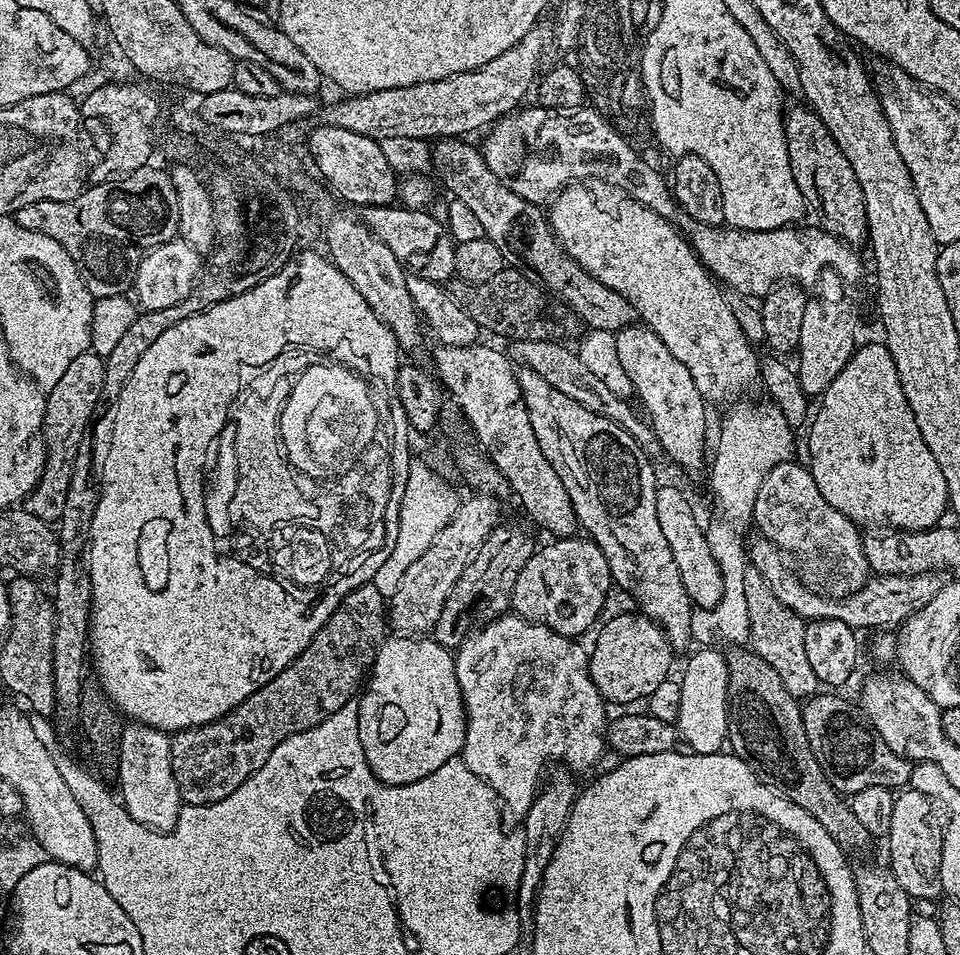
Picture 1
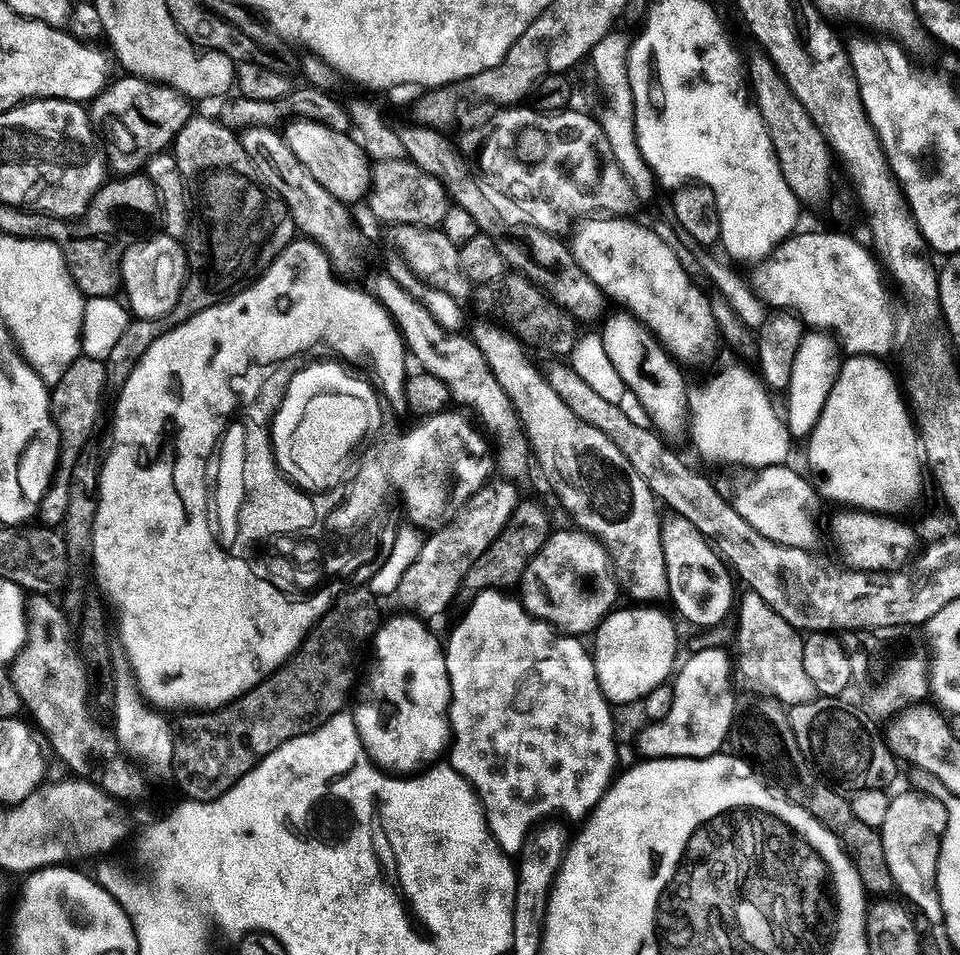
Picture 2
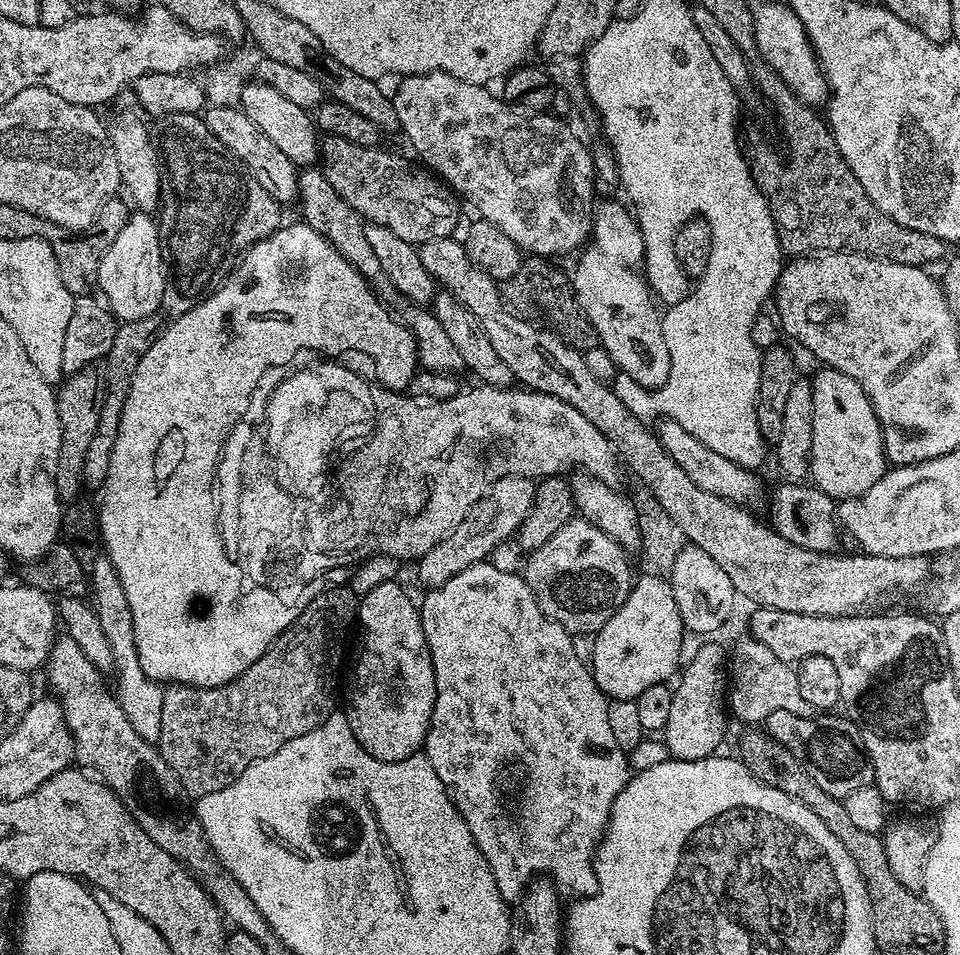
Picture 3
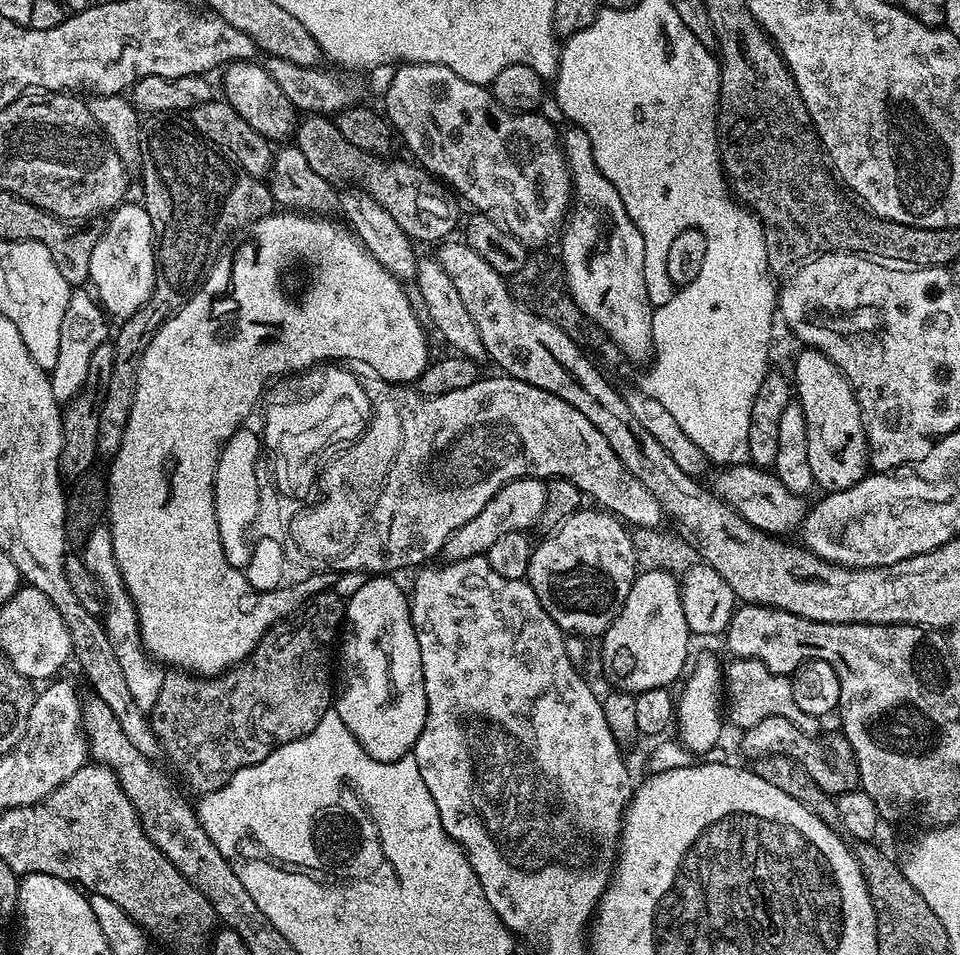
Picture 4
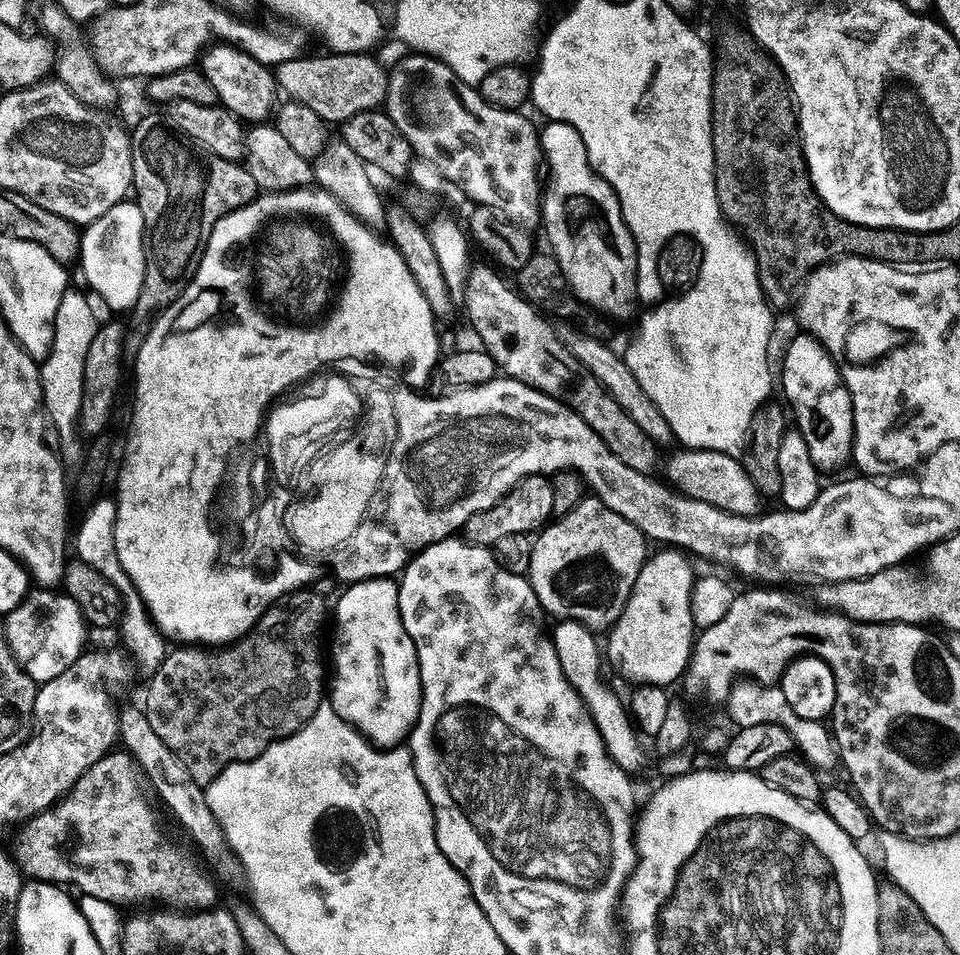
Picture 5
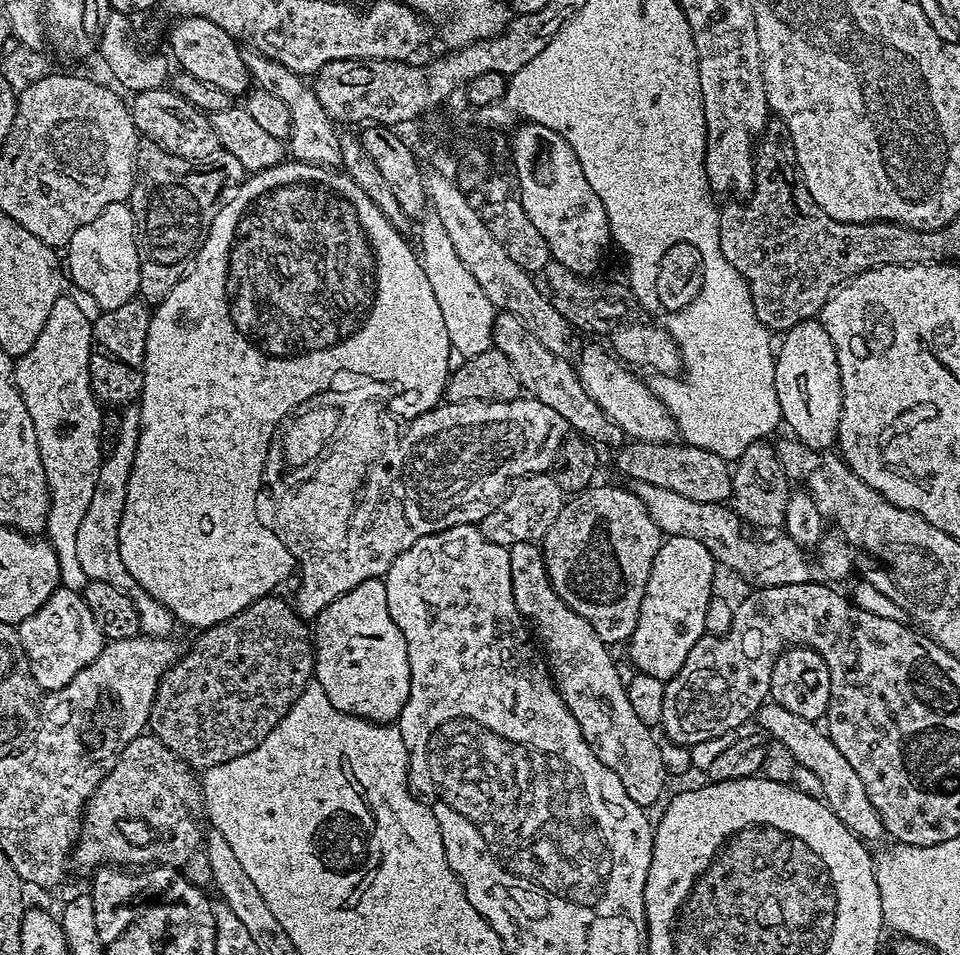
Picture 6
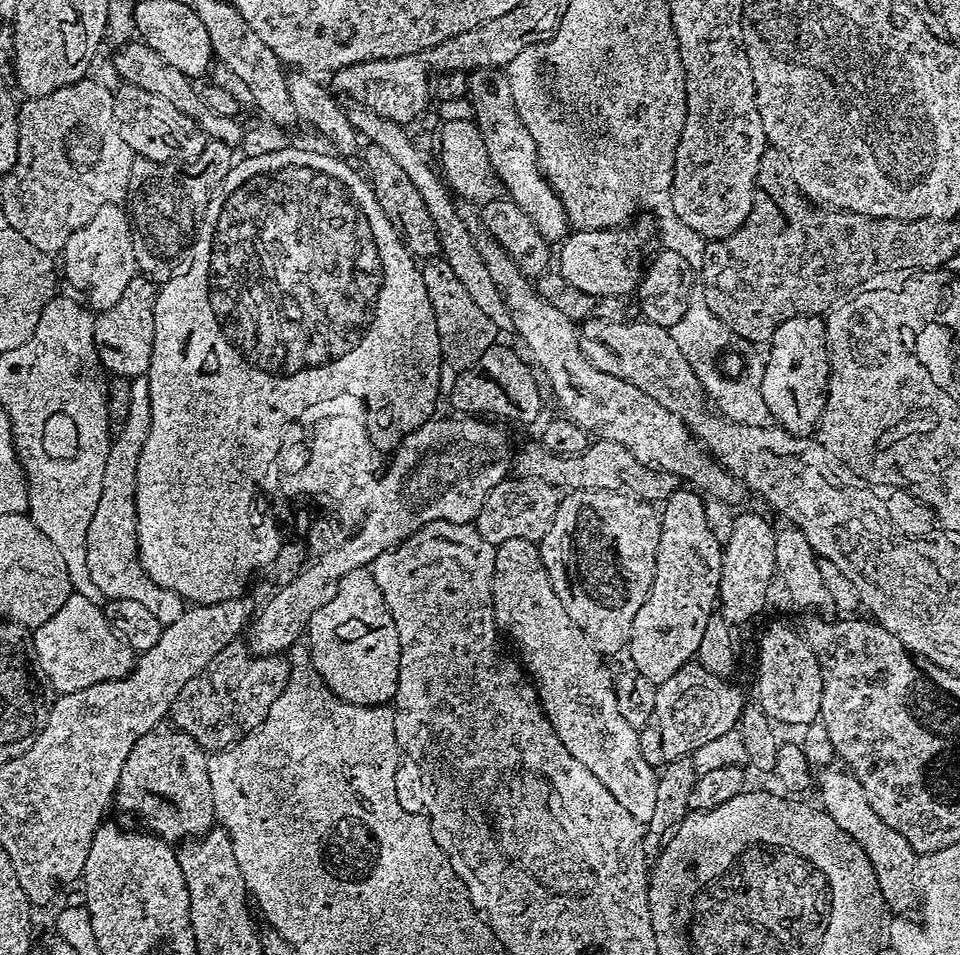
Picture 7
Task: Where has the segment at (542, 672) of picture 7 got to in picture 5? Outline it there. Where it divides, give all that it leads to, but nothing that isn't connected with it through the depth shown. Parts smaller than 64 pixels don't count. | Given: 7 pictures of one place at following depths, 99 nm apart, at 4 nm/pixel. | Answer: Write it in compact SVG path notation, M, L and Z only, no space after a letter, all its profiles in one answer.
M560 620L557 625L556 629L551 629L550 635L552 644L556 647L558 662L562 662L562 670L570 686L574 686L574 690L588 708L588 713L592 715L592 721L608 751L608 756L624 772L635 774L644 764L644 752L640 749L641 737L634 727L625 701L615 696L605 673L600 673L602 648L601 645L600 648L596 645L596 640L592 637L595 636L593 629L585 628L577 620Z

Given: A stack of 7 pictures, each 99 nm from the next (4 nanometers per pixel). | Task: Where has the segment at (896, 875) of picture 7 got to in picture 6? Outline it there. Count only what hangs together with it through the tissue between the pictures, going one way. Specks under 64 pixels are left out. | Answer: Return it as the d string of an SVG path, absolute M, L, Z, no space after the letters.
M765 702L755 709L754 720L772 735L771 739L775 743L786 746L786 750L794 754L799 767L814 770L813 781L817 785L820 783L820 788L824 791L822 796L828 808L854 835L865 842L885 835L884 823L876 813L871 796L866 794L866 786L862 786L862 778L858 778L858 770L854 770L854 766L850 766L846 758L842 758L842 750L834 746L834 742L819 723L798 718L798 714L790 714L786 706L778 706L771 702Z

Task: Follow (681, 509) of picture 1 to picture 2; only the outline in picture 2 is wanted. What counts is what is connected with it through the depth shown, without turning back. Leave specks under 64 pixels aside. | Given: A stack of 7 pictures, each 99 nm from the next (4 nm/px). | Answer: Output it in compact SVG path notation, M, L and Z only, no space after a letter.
M669 515L660 525L662 554L668 579L667 599L680 611L681 621L689 620L700 628L712 628L729 619L734 608L734 576L712 541L707 540L685 516Z

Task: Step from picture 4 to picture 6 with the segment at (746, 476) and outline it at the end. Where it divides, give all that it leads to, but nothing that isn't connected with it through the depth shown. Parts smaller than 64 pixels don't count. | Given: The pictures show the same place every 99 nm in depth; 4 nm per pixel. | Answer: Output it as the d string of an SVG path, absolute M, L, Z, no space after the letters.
M632 442L617 452L620 452L616 456L617 470L624 476L632 475L633 481L641 480L650 486L674 490L674 494L682 494L682 498L690 498L699 504L724 504L732 500L734 476L730 464L728 468L729 461L718 453L695 448L685 442Z

